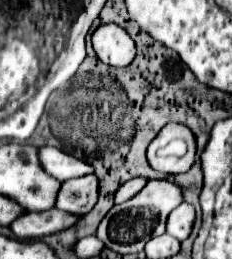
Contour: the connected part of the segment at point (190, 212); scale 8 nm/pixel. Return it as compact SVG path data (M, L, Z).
M185 202L181 206L177 206L169 218L167 218L167 234L171 234L173 238L177 238L179 242L183 242L193 228L193 220L195 220L195 210L193 206L187 206Z

